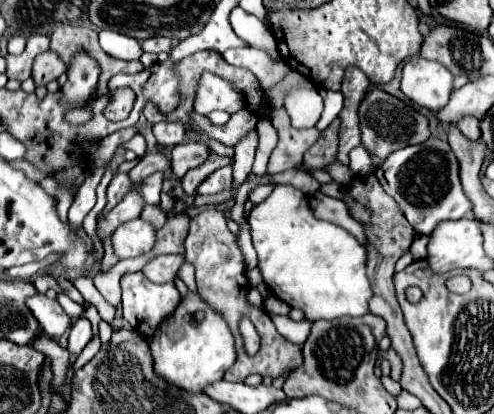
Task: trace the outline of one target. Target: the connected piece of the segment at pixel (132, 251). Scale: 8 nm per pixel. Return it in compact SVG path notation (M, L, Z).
M132 219L124 225L120 225L112 233L112 249L118 259L128 259L128 257L138 257L142 253L148 253L154 243L156 243L156 229L138 219Z

